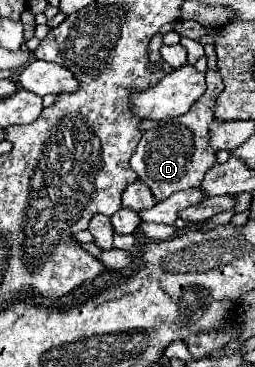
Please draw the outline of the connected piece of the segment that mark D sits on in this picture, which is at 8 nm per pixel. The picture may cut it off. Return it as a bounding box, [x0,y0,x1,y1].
[131,71,223,201]

